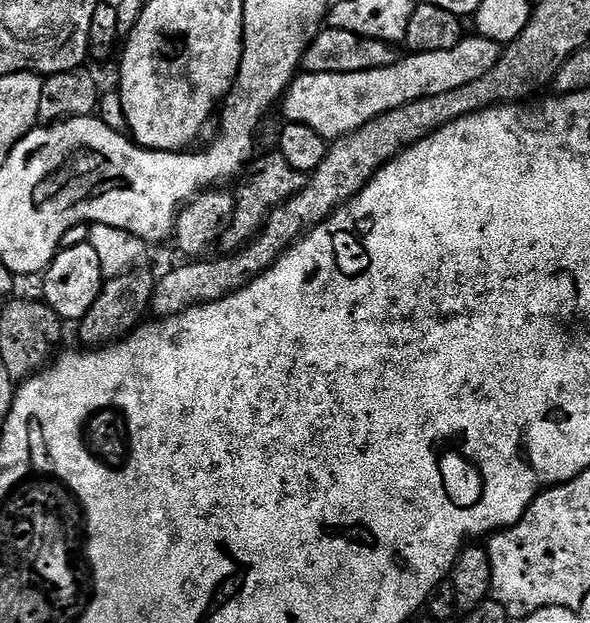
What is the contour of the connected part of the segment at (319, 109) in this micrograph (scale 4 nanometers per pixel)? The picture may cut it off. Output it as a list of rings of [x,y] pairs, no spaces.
[[[476,33],[473,39],[461,39],[454,49],[442,53],[412,53],[407,56],[409,59],[401,58],[386,68],[354,73],[300,73],[284,92],[283,118],[306,125],[329,141],[342,139],[402,105],[478,81],[478,77],[494,69],[501,50],[501,44]]]

